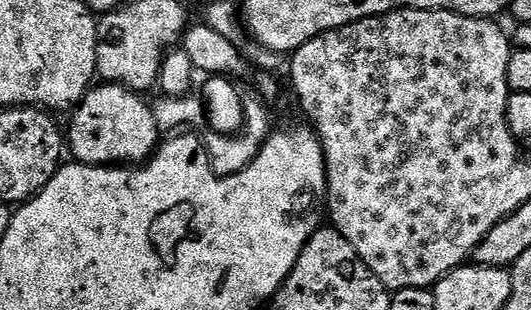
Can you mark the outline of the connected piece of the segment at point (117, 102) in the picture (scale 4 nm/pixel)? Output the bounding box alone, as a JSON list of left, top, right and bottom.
[67,85,163,167]

